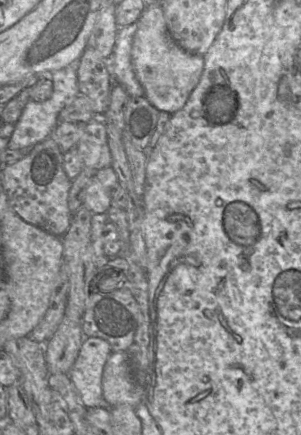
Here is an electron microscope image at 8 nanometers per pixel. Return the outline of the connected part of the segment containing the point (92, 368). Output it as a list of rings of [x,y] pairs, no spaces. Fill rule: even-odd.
[[[84,337],[78,357],[68,376],[86,408],[106,406],[102,375],[104,365],[112,352],[106,340],[99,337]]]

